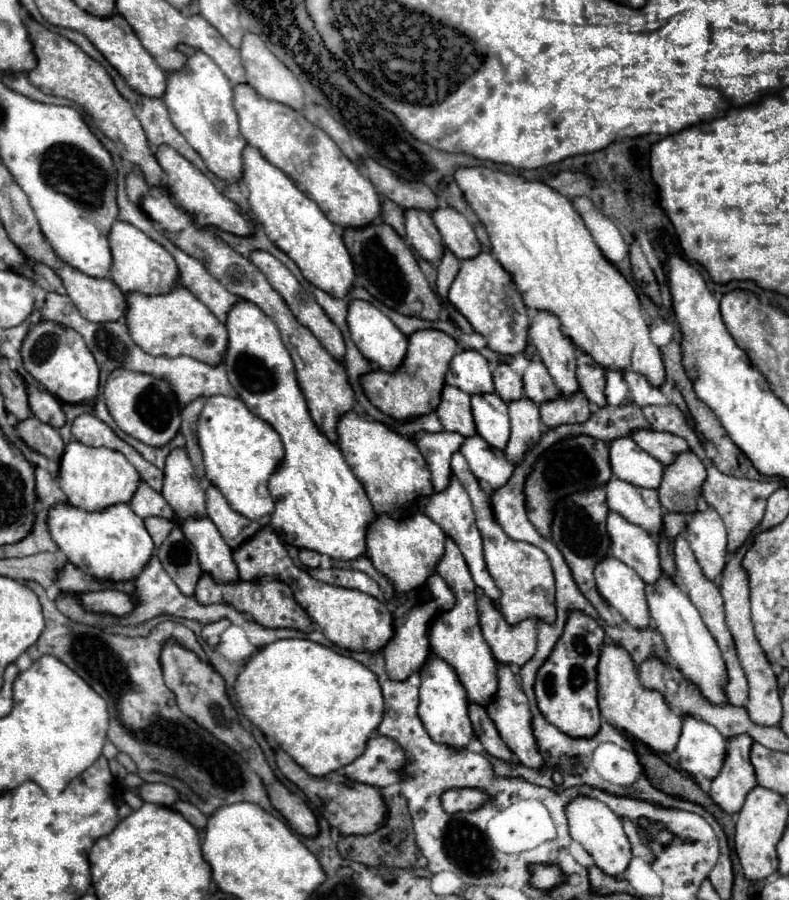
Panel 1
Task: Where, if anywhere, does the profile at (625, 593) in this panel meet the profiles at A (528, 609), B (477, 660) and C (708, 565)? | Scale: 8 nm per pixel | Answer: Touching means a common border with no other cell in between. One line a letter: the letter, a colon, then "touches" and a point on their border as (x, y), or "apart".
A: apart
B: apart
C: apart

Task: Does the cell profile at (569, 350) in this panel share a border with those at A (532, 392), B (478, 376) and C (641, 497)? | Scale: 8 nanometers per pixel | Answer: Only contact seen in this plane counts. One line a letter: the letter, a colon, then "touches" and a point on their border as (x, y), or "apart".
A: touches (549, 374)
B: apart
C: apart

